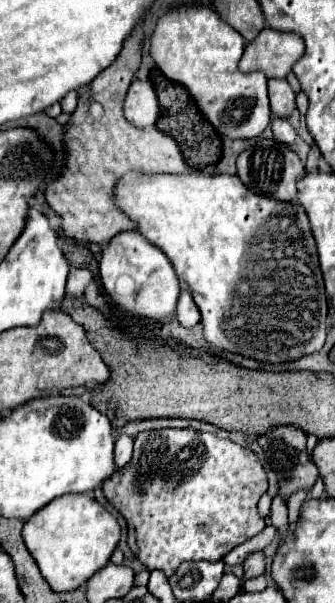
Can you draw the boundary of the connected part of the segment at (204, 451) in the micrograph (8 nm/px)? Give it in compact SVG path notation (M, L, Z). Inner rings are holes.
M155 429L135 437L135 451L129 465L117 469L103 483L107 501L127 519L135 531L137 559L149 571L163 571L171 577L183 561L219 561L233 547L265 529L265 519L257 513L257 501L267 493L267 475L251 449L231 439L195 429Z

